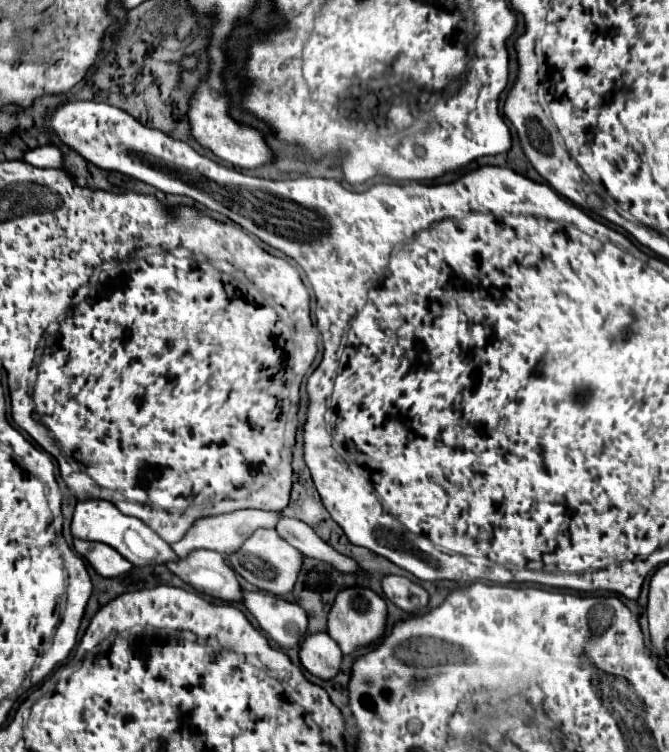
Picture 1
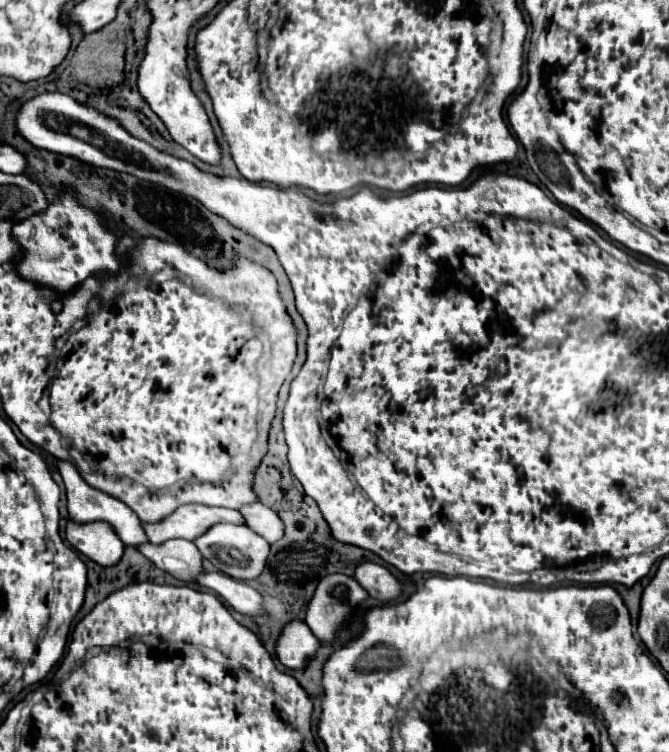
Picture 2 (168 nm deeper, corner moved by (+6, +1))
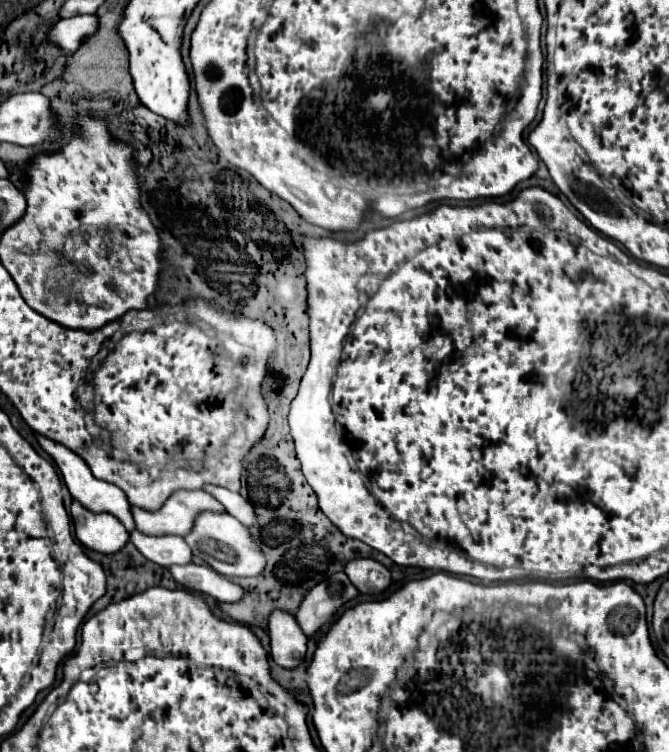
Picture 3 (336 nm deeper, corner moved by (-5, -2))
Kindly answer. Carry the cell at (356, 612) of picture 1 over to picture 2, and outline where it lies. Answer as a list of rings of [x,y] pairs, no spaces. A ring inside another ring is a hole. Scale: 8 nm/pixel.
[[[341,573],[325,575],[323,579],[319,579],[315,595],[311,597],[311,603],[307,605],[305,623],[319,641],[333,641],[337,637],[343,621],[347,621],[351,617],[355,605],[359,605],[367,597],[369,597],[367,591],[363,587],[359,587],[359,583],[353,577],[347,577],[347,575],[341,575]]]

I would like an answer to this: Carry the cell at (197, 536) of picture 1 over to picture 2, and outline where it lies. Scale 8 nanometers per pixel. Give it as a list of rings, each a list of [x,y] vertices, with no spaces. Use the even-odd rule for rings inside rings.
[[[187,503],[177,507],[167,519],[159,523],[141,523],[147,539],[151,543],[165,543],[169,539],[189,539],[203,535],[211,523],[243,523],[243,517],[235,509],[207,507],[201,503]]]

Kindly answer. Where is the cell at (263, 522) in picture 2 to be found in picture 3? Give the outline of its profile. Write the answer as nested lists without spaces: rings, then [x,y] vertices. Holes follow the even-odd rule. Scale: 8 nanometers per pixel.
[[[204,486],[204,490],[210,492],[228,510],[228,514],[238,518],[244,526],[254,526],[258,522],[254,506],[246,498],[242,498],[240,494],[230,492],[226,488],[220,488],[220,486]]]

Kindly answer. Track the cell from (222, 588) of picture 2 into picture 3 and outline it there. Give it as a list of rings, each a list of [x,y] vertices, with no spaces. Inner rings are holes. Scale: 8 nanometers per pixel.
[[[186,564],[186,566],[170,566],[172,576],[192,592],[202,592],[206,596],[216,598],[218,602],[240,602],[244,598],[244,588],[214,572],[208,566]]]

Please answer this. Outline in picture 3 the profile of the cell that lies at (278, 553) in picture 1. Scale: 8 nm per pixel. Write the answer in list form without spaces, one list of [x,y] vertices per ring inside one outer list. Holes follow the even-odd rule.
[[[200,514],[194,530],[184,540],[190,544],[196,558],[204,560],[208,566],[228,578],[258,576],[266,566],[266,556],[260,548],[262,544],[248,532],[246,526],[242,526],[236,518],[230,518],[230,514]]]

